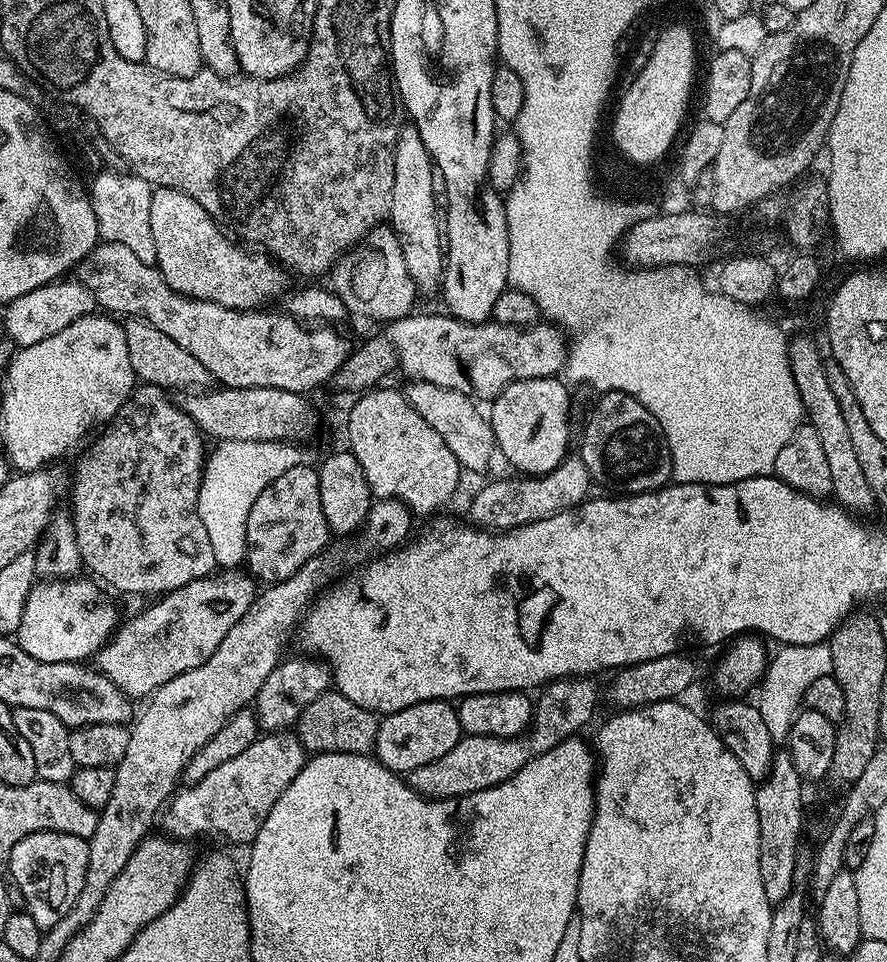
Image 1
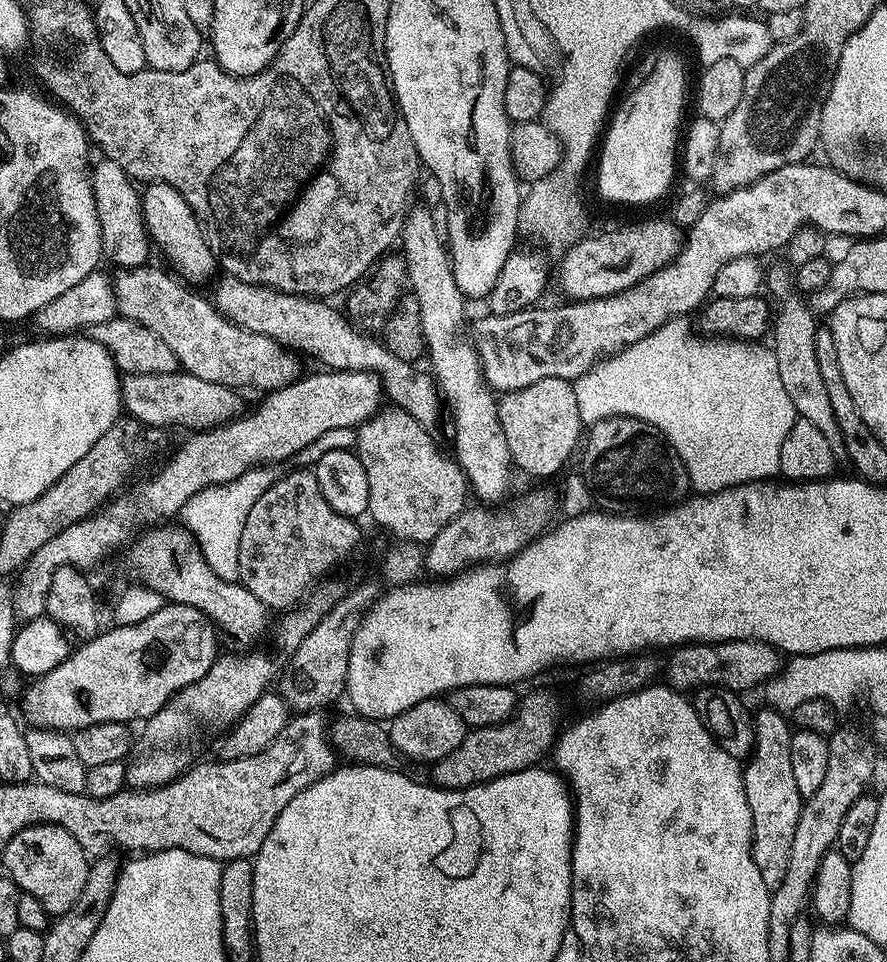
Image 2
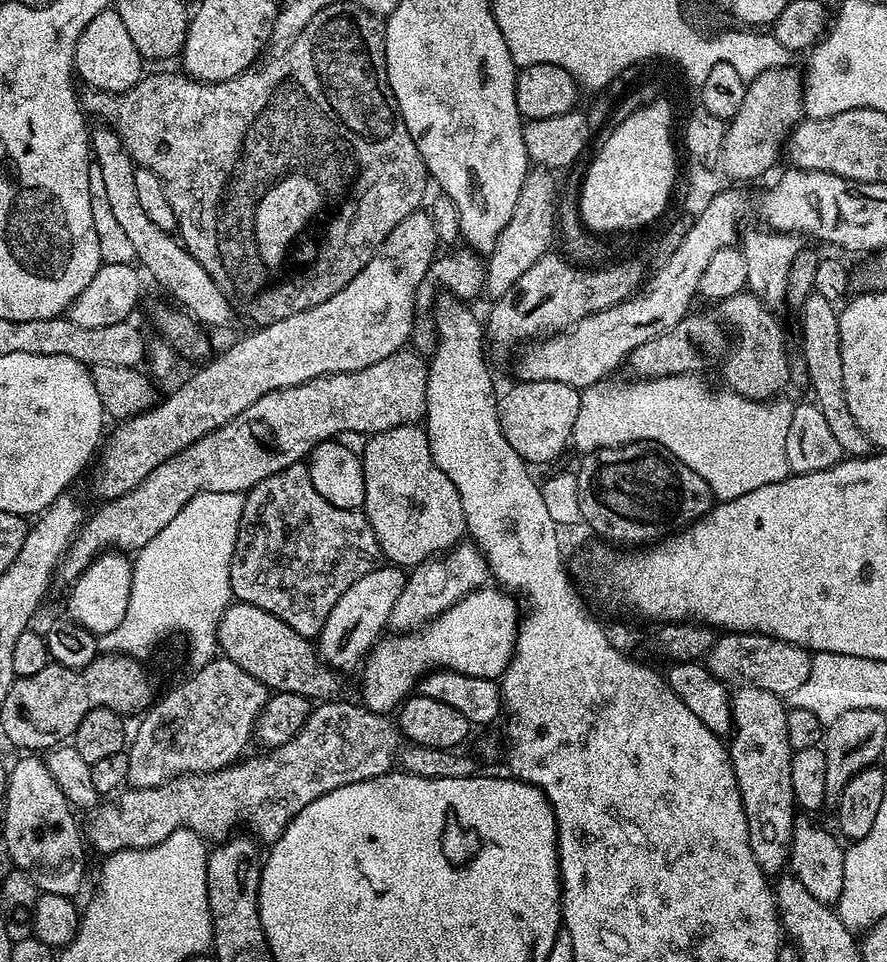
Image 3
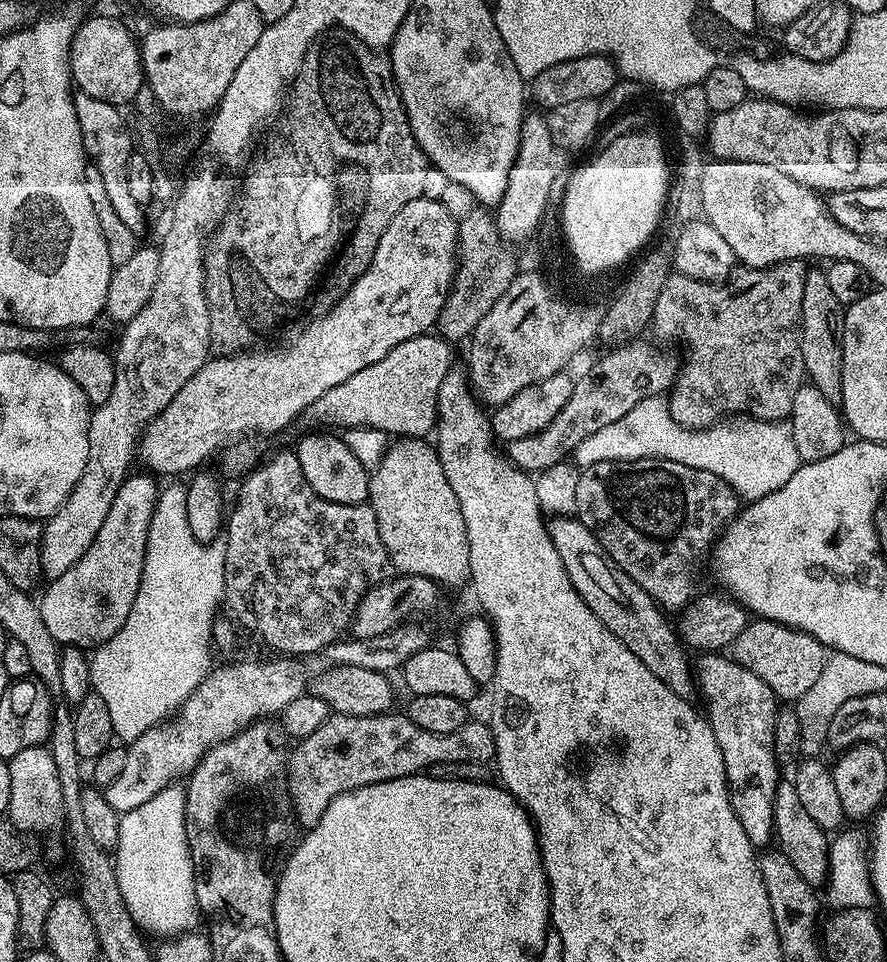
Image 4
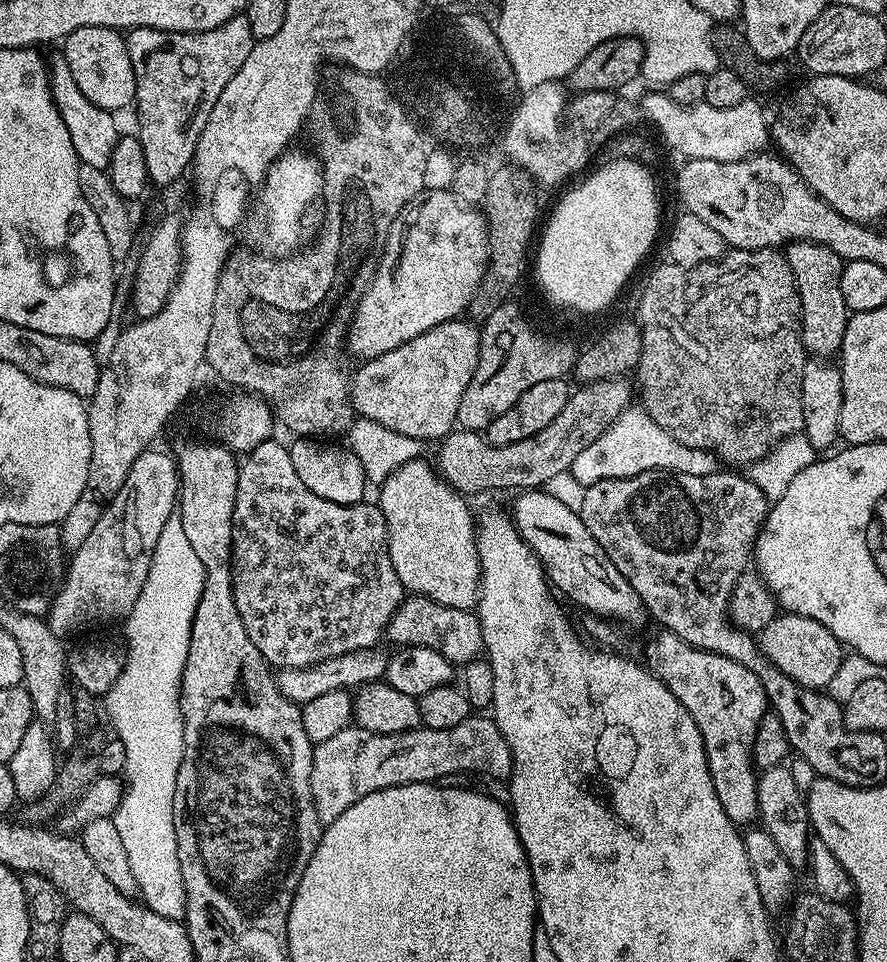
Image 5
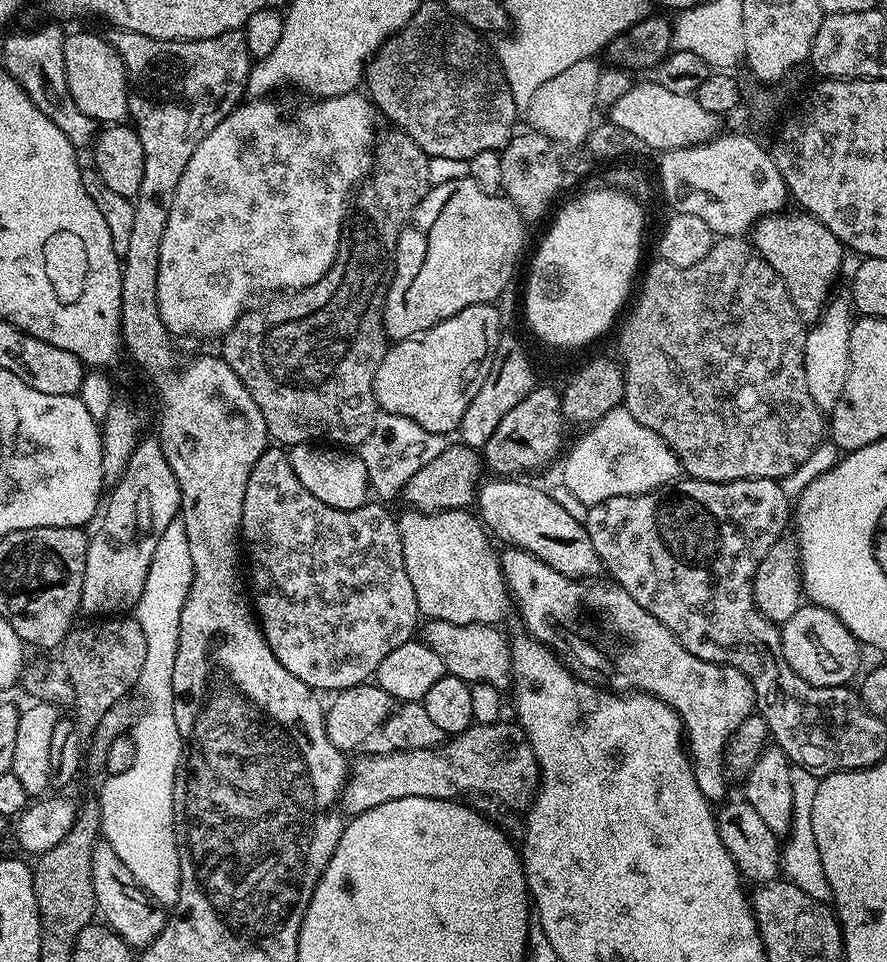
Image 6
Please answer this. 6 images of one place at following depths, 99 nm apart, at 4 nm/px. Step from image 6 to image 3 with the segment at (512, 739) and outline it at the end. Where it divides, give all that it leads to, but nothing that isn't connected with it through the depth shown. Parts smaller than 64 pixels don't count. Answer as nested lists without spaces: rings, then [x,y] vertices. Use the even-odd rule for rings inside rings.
[[[329,698],[317,703],[312,713],[306,718],[302,730],[290,738],[282,746],[265,751],[264,756],[252,756],[239,762],[220,768],[217,772],[202,772],[186,776],[176,776],[167,784],[159,784],[153,788],[132,788],[119,793],[111,802],[104,802],[91,813],[92,816],[82,828],[87,843],[96,852],[111,854],[127,848],[149,848],[174,834],[174,830],[188,828],[204,837],[208,842],[223,842],[233,835],[236,824],[249,824],[255,835],[265,845],[271,846],[286,830],[286,826],[314,798],[322,798],[322,794],[330,794],[330,790],[338,790],[338,786],[346,786],[350,782],[373,780],[393,771],[402,749],[402,737],[399,727],[388,721],[383,712],[371,712],[363,703],[351,704],[348,700]]]

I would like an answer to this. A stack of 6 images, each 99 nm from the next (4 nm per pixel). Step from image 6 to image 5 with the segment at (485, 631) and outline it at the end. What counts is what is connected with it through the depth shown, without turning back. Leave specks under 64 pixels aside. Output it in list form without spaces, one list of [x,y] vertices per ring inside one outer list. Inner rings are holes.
[[[409,595],[400,604],[400,609],[390,618],[388,623],[387,639],[393,640],[396,646],[405,648],[429,648],[438,650],[442,658],[446,658],[453,666],[467,666],[484,652],[484,638],[479,615],[467,608],[455,608],[454,606],[442,606],[442,602],[434,602],[425,596]]]

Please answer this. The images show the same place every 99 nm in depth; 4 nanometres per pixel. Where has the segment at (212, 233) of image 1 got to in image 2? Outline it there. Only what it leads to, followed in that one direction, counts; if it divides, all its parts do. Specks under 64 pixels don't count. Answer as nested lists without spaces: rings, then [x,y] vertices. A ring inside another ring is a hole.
[[[155,182],[143,189],[140,205],[144,215],[144,224],[148,228],[151,243],[156,244],[164,251],[164,256],[176,267],[175,275],[184,276],[208,276],[212,271],[217,271],[216,257],[213,256],[208,243],[204,240],[204,231],[196,221],[195,214],[190,210],[186,198],[174,190],[169,184],[157,184]]]

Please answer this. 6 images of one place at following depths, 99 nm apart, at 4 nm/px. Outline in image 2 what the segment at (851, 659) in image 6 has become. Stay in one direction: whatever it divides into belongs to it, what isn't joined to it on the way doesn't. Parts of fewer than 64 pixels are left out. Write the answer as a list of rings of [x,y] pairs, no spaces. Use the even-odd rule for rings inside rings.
[[[757,640],[686,644],[677,647],[669,656],[672,657],[666,660],[667,683],[677,690],[689,690],[688,688],[697,690],[705,685],[716,685],[731,689],[737,694],[744,694],[747,688],[758,687],[757,689],[759,689],[761,685],[771,680],[782,667],[781,653],[772,645]]]

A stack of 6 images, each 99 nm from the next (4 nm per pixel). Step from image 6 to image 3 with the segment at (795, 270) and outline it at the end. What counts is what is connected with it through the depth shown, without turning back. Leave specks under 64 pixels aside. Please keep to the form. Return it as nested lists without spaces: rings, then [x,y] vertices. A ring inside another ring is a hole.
[[[813,291],[802,305],[804,313],[800,316],[800,334],[804,338],[804,362],[808,366],[808,378],[816,394],[814,403],[826,414],[826,423],[830,426],[834,438],[844,448],[845,453],[852,454],[856,444],[865,443],[864,433],[854,422],[848,404],[844,401],[846,386],[842,382],[842,338],[840,337],[840,312],[831,300],[822,298],[822,294]]]

